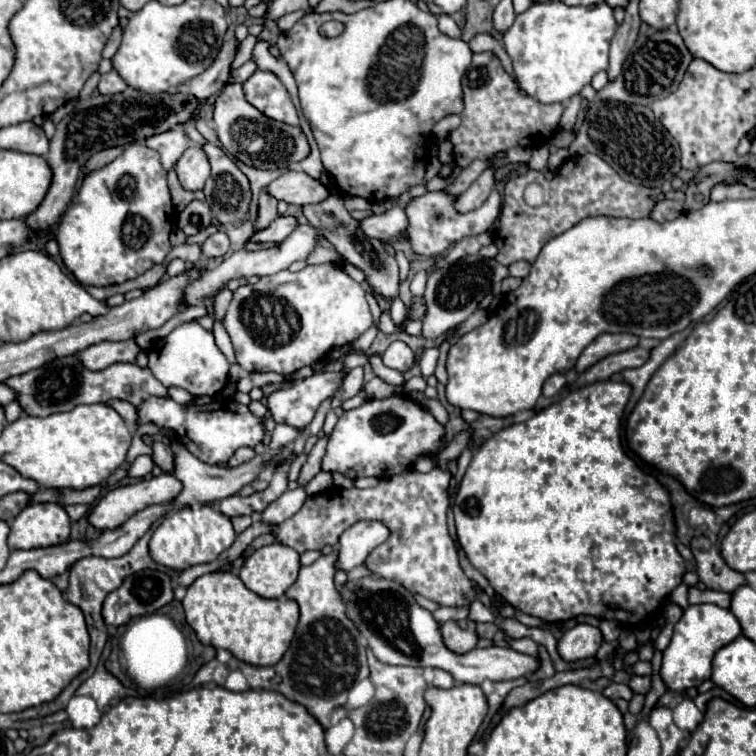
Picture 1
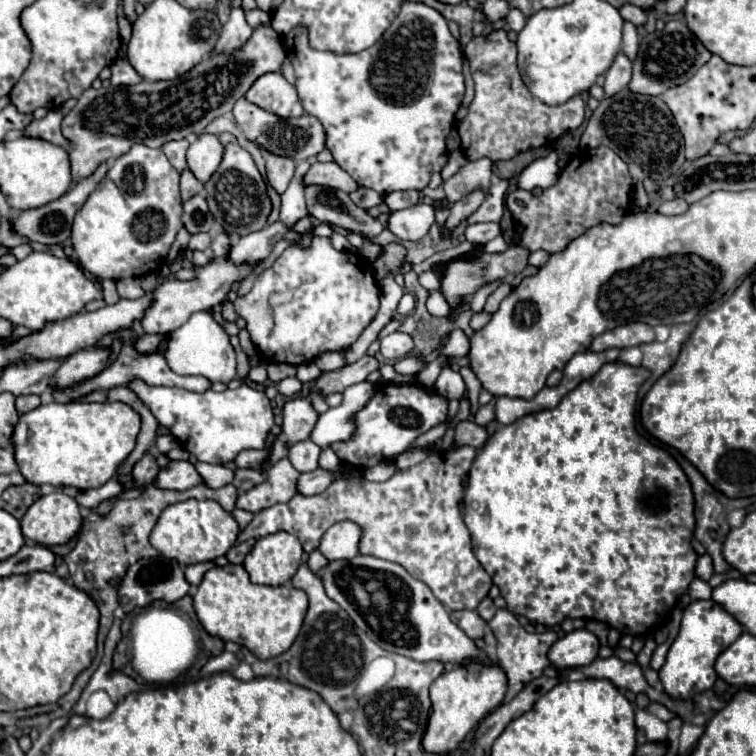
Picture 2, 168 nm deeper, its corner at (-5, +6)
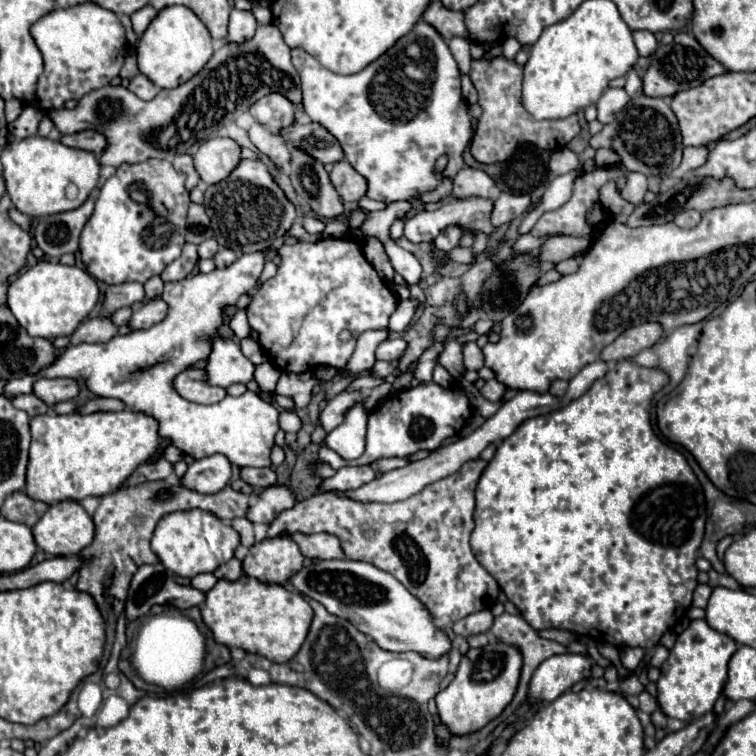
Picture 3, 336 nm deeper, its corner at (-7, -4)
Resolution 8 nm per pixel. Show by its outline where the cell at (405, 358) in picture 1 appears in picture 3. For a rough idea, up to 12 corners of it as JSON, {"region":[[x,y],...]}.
{"region":[[388,338],[376,350],[376,360],[396,362],[408,344]]}

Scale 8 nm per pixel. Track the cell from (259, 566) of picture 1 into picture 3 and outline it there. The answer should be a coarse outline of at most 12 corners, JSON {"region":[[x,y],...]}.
{"region":[[288,536],[256,542],[244,558],[246,576],[286,584],[302,568]]}

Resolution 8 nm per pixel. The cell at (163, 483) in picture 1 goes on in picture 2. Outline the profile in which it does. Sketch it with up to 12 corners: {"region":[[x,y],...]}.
{"region":[[180,460],[162,468],[154,484],[188,490],[202,476],[194,464]]}

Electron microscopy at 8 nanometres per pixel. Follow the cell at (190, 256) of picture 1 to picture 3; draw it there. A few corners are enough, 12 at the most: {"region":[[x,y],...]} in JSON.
{"region":[[214,238],[198,244],[200,258],[212,258],[218,252]]}

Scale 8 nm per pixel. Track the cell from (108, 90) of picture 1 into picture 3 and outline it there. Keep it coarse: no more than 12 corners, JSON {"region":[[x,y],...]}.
{"region":[[144,74],[134,76],[128,90],[142,100],[160,92]]}

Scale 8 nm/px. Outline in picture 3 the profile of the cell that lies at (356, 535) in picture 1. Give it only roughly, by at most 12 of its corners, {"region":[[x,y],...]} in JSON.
{"region":[[334,534],[292,536],[308,558],[346,558]]}

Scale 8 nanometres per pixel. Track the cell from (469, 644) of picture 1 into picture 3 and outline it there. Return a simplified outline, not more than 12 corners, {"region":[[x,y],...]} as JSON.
{"region":[[490,610],[474,612],[454,623],[457,635],[476,636],[490,630]]}

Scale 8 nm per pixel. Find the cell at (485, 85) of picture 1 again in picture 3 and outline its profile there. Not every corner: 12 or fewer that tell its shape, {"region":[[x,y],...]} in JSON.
{"region":[[472,60],[478,118],[470,152],[510,160],[520,144],[564,148],[576,114],[536,120],[522,106],[522,66]]}

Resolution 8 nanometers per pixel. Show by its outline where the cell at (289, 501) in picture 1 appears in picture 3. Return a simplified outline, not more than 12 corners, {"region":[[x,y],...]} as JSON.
{"region":[[344,466],[320,492],[356,490],[376,478],[370,466]]}

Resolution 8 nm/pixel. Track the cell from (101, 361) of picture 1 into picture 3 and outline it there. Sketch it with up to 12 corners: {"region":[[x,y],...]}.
{"region":[[72,378],[36,382],[34,394],[54,406],[74,400],[80,386]]}

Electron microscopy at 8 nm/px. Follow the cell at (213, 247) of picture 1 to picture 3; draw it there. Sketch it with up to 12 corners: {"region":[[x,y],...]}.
{"region":[[230,248],[218,250],[214,256],[216,268],[226,268],[236,260]]}

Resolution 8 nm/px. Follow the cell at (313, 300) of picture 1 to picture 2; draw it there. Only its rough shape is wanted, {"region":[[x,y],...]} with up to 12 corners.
{"region":[[288,246],[234,302],[262,360],[348,350],[376,316],[368,258]]}

